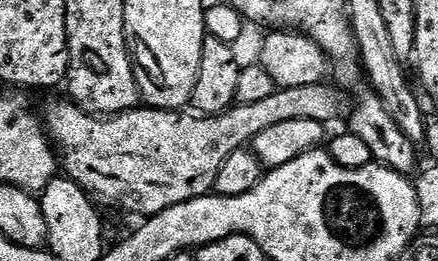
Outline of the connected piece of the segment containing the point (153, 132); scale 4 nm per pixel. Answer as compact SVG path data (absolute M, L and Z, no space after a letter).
M324 82L313 86L276 87L269 98L248 104L236 103L219 116L201 116L187 110L167 112L163 108L140 106L129 112L120 112L117 116L102 118L78 108L70 99L62 98L48 102L43 116L41 112L41 120L47 135L51 137L66 179L80 184L96 201L104 200L115 208L132 212L138 218L146 218L161 214L161 210L169 210L169 206L208 195L214 189L217 174L221 174L221 166L225 166L225 158L237 150L247 148L257 138L257 134L269 130L269 126L294 122L300 118L313 118L313 122L331 126L334 120L342 116L344 119L349 112L349 103L343 96L346 96L344 89L334 83Z

